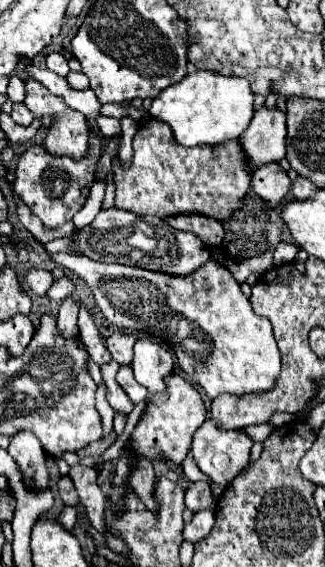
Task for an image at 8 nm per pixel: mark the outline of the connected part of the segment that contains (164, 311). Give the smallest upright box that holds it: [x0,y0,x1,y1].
[52,255,280,399]

